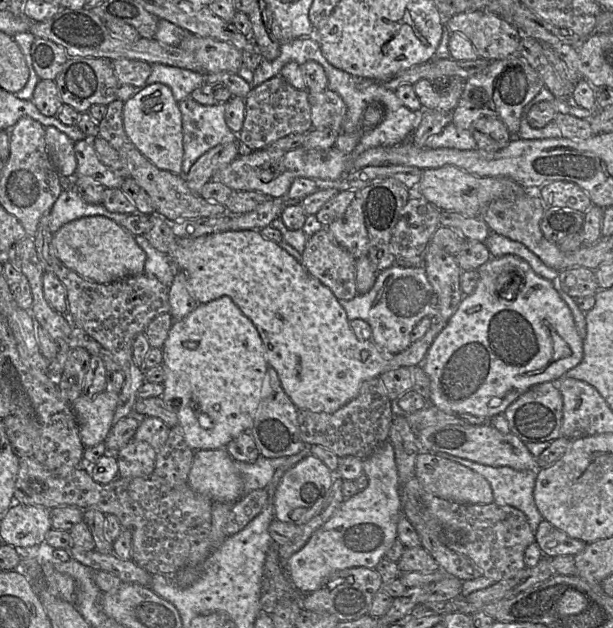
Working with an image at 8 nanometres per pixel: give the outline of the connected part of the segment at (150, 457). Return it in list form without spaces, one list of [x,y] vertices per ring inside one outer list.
[[[133,438],[116,454],[119,477],[150,477],[155,469],[157,451],[147,442]]]

